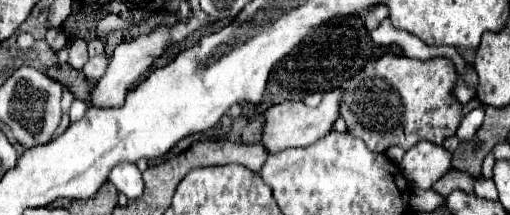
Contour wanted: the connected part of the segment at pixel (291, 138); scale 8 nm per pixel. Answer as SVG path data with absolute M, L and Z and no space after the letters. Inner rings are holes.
M334 88L330 92L324 92L322 102L316 108L310 108L304 102L292 102L292 100L286 100L282 104L274 104L266 112L266 126L262 132L262 144L270 152L280 152L280 150L294 148L294 146L314 144L316 140L320 140L332 132L334 122L340 118L342 96L344 96L344 88Z

